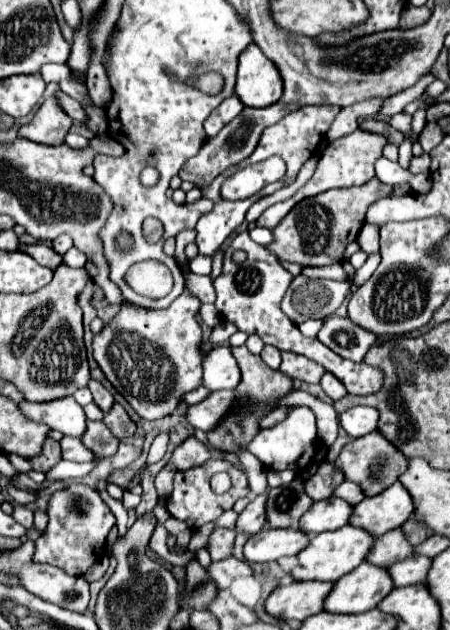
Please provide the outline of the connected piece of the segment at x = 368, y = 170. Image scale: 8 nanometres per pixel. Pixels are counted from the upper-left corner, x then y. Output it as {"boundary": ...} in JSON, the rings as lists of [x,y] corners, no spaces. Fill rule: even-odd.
{"boundary":[[[357,129],[341,139],[335,139],[331,143],[327,143],[327,147],[321,151],[321,157],[319,157],[319,163],[317,163],[317,169],[313,173],[313,177],[289,199],[281,201],[281,203],[275,203],[273,207],[269,207],[259,219],[257,219],[257,225],[259,227],[269,227],[273,229],[299,201],[307,199],[307,197],[313,197],[313,195],[319,195],[327,189],[335,189],[335,187],[351,187],[351,185],[363,185],[365,181],[369,181],[373,177],[373,163],[383,155],[383,147],[387,145],[387,137],[383,135],[375,135],[375,133],[367,133],[363,129]]]}

